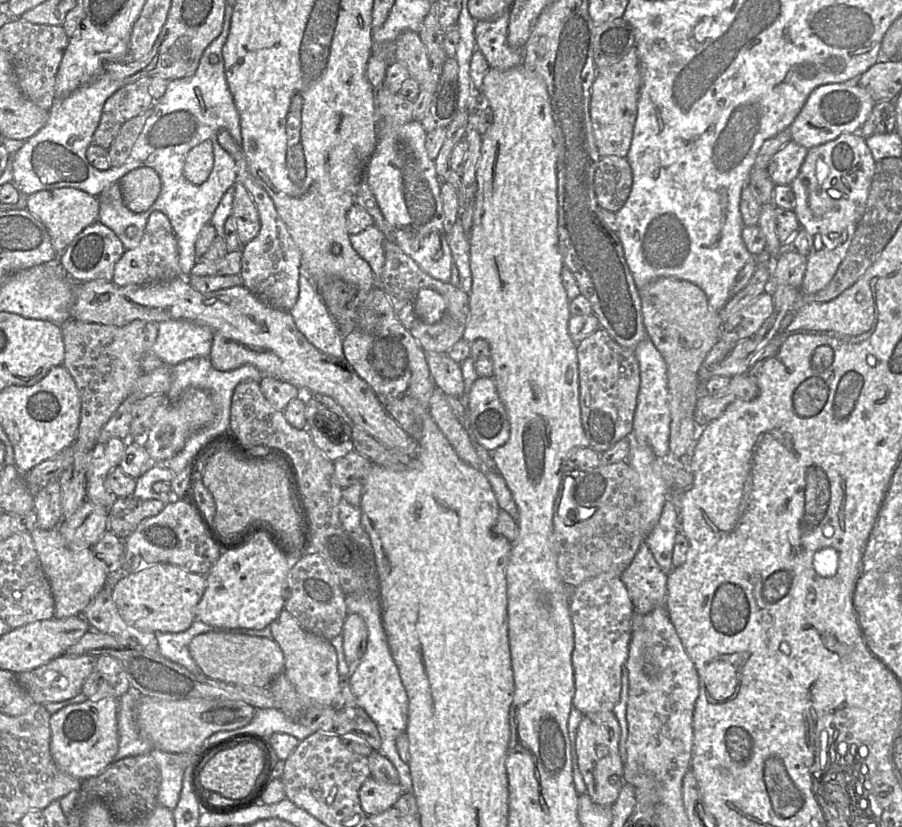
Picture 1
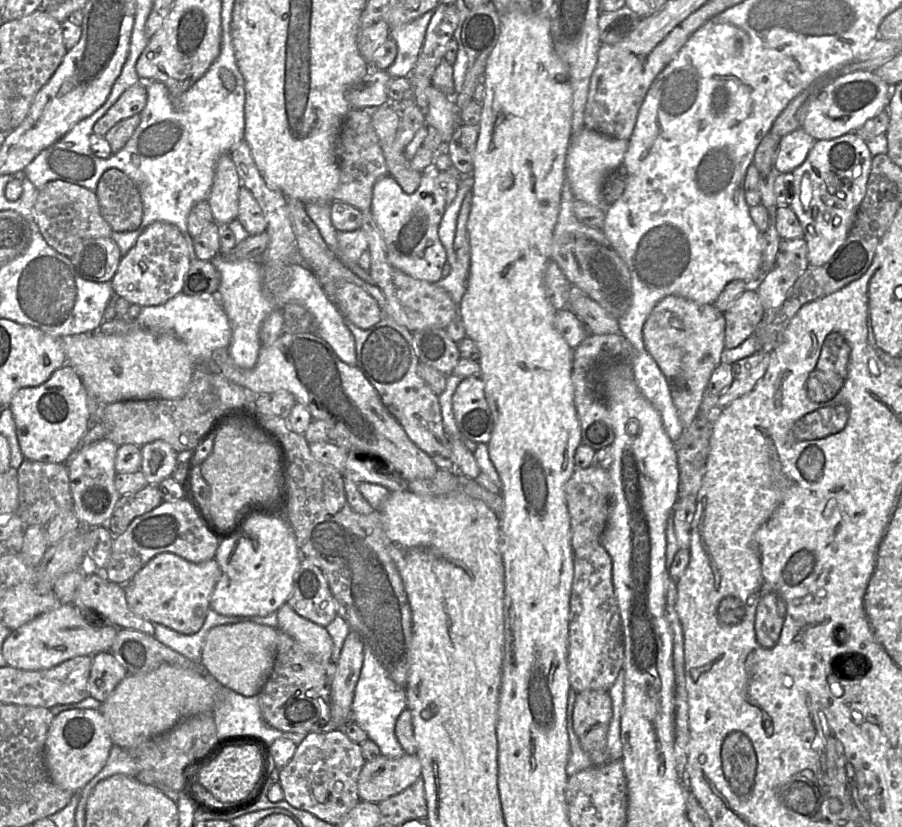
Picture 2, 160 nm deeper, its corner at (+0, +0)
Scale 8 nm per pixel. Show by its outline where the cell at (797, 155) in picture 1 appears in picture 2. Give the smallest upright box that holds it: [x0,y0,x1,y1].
[773,127,815,174]

